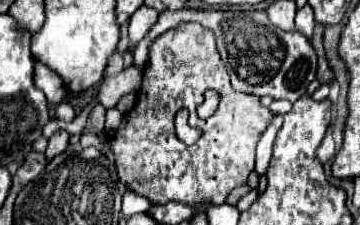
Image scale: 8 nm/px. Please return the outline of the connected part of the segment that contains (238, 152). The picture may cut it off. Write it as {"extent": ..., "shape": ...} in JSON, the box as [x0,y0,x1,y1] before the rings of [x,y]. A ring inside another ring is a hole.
{"extent":[110,24,272,204],"shape":[[[180,24],[166,30],[150,44],[148,62],[144,66],[144,82],[138,90],[136,106],[128,114],[124,114],[116,134],[110,136],[110,150],[124,188],[148,198],[152,204],[166,204],[170,200],[184,204],[200,204],[202,200],[224,204],[228,192],[240,184],[246,184],[248,174],[254,170],[254,150],[270,120],[272,114],[260,104],[258,96],[232,90],[212,32],[208,32],[200,24]],[[206,90],[216,90],[220,94],[220,104],[210,118],[200,120],[196,116],[196,106],[204,100]],[[180,108],[188,108],[192,126],[202,128],[202,136],[192,146],[182,144],[174,134],[174,116]]]}

